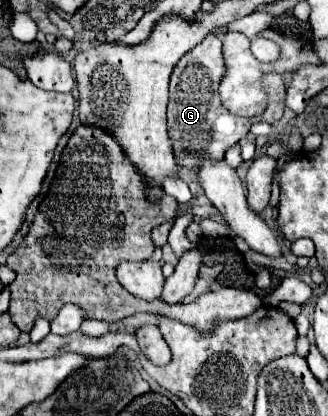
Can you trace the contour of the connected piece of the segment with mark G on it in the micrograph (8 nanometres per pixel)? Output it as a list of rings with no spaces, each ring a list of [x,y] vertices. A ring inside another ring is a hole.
[[[206,38],[194,50],[186,52],[174,66],[170,78],[170,104],[168,104],[168,134],[174,146],[174,158],[178,166],[186,170],[198,170],[206,160],[220,162],[230,146],[236,146],[256,122],[276,122],[284,112],[284,80],[278,74],[278,96],[270,96],[268,106],[262,114],[252,118],[242,118],[230,114],[218,96],[218,86],[226,74],[222,58],[222,40]]]

